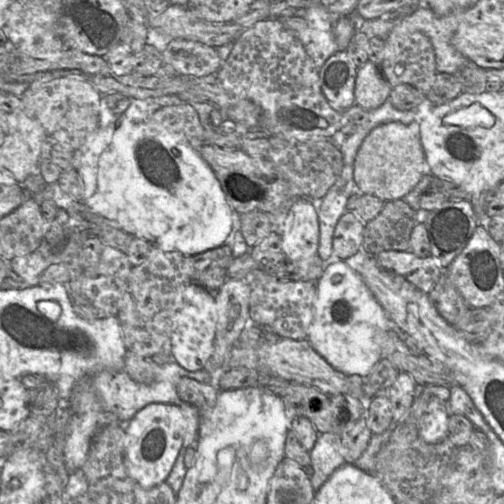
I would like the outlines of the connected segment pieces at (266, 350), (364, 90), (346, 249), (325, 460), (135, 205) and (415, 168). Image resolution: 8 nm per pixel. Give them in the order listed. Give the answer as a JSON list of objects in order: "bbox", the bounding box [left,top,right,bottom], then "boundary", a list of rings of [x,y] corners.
[{"bbox":[258,332,363,399],"boundary":[[[262,332],[262,343],[258,347],[258,355],[261,368],[289,382],[313,386],[330,396],[346,393],[358,399],[363,397],[363,378],[358,375],[346,375],[334,369],[312,348],[307,339],[293,340],[282,338],[276,342],[268,342],[265,339],[265,333]]]},{"bbox":[355,61,392,111],"boundary":[[[367,61],[358,68],[355,83],[355,105],[369,111],[378,108],[389,99],[392,87],[379,65]]]},{"bbox":[333,210,365,261],"boundary":[[[346,210],[340,217],[333,234],[333,253],[342,261],[355,255],[363,242],[365,224],[354,211]]]},{"bbox":[309,432,346,491],"boundary":[[[333,432],[318,435],[309,453],[312,469],[310,480],[312,487],[317,491],[336,469],[346,463],[341,455],[340,435]]]},{"bbox":[73,115,233,256],"boundary":[[[123,115],[107,127],[98,127],[86,138],[83,145],[74,151],[73,168],[78,171],[83,180],[84,196],[82,202],[90,211],[110,220],[110,226],[122,229],[133,237],[144,239],[161,250],[177,251],[184,256],[193,256],[222,246],[230,235],[233,222],[233,209],[227,201],[221,183],[214,170],[203,159],[200,153],[193,148],[187,136],[182,132],[167,129],[155,121],[133,122]]]},{"bbox":[354,120,430,202],"boundary":[[[419,120],[413,121],[411,125],[389,122],[377,126],[364,139],[354,163],[354,181],[360,192],[376,196],[384,202],[402,199],[428,174],[430,170],[420,141]]]}]

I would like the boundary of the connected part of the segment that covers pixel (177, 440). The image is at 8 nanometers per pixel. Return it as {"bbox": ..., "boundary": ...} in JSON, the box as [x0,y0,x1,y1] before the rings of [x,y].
{"bbox":[124,403,200,489],"boundary":[[[151,403],[139,410],[132,419],[124,424],[125,463],[130,477],[134,479],[140,486],[147,489],[166,482],[166,479],[169,476],[182,447],[186,430],[188,431],[187,438],[191,439],[191,445],[195,445],[196,450],[199,426],[200,411],[195,406],[188,403],[182,403],[180,405]]]}

